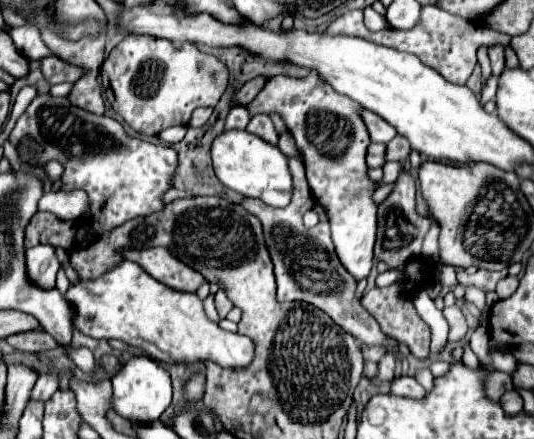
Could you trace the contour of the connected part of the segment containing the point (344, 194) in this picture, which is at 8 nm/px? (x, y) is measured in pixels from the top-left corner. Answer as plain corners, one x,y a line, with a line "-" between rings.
310,72
306,78
268,78
264,88
246,108
250,116
278,114
284,120
304,156
312,196
330,216
336,256
348,274
352,274
358,282
366,278
374,264
372,248
376,240
378,204
372,200
374,182
366,176
366,148
370,144
370,136
362,124
362,118
358,116
362,106
354,104
354,100
346,100
346,96
338,96
338,92
322,82
316,72

